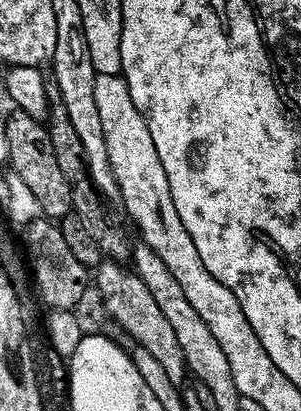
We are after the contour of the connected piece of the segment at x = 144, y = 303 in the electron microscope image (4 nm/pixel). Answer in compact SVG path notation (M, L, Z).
M104 261L93 272L92 283L98 286L98 295L102 298L102 303L106 306L106 311L131 335L137 346L148 349L156 361L164 368L164 373L168 373L168 378L179 385L185 384L188 379L184 353L180 353L180 344L176 342L176 332L172 330L170 322L164 318L164 313L160 310L160 305L156 305L152 292L144 281L129 266L118 261Z

